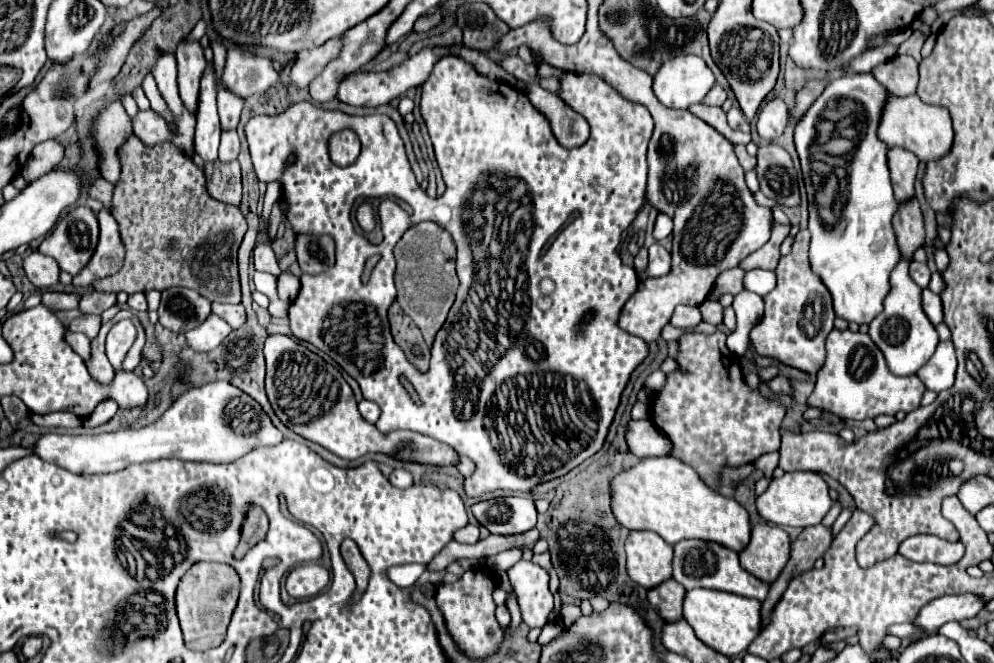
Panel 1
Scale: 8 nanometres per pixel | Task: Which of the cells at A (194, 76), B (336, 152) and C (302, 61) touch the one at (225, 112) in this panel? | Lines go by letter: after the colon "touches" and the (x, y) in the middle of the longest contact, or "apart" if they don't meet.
A: apart
B: apart
C: apart

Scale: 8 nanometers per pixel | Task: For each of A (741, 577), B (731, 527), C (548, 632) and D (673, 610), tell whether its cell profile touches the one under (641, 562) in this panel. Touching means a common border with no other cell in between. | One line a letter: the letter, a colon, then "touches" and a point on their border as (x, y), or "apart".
A: touches (671, 561)
B: touches (655, 533)
C: apart
D: touches (659, 584)

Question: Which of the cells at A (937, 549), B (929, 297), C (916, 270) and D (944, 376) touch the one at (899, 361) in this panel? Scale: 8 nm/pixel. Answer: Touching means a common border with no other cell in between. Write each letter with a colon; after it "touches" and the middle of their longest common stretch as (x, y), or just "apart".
A: apart
B: touches (924, 311)
C: touches (912, 277)
D: touches (929, 358)

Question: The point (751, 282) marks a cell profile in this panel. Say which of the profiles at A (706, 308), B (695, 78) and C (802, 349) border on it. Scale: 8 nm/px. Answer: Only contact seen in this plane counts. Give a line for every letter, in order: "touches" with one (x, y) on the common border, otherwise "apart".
A: apart
B: apart
C: touches (775, 284)

